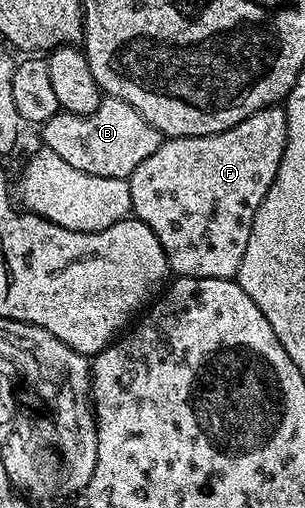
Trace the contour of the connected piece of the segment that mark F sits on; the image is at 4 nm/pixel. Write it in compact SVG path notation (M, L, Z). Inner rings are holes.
M278 104L263 108L218 134L162 141L160 148L135 168L127 180L132 213L159 236L159 244L163 244L167 264L174 275L236 279L243 252L247 252L247 240L251 240L255 212L259 212L259 204L263 204L263 196L267 196L267 188L271 188L275 172L279 172L279 160L283 160L286 144L287 116L284 105Z

